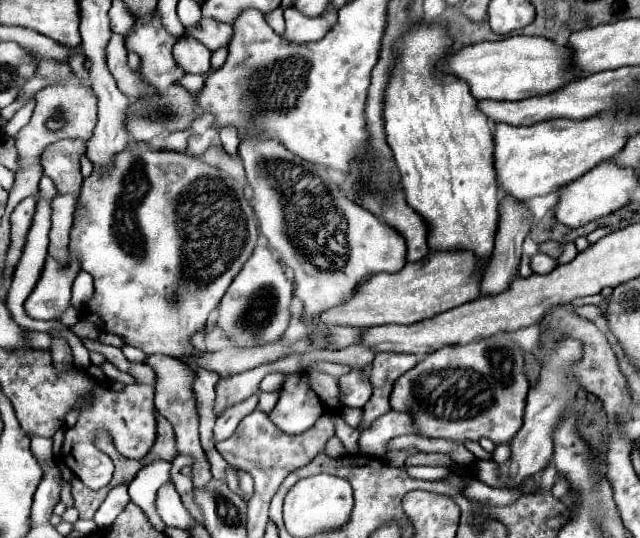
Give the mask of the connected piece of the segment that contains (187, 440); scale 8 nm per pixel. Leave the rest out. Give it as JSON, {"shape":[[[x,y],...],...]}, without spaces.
{"shape":[[[165,354],[147,356],[145,364],[149,364],[157,372],[155,408],[157,408],[157,412],[161,416],[165,416],[173,424],[175,436],[177,436],[179,454],[189,454],[189,456],[195,458],[195,464],[193,464],[193,490],[199,490],[211,480],[211,472],[209,472],[209,462],[205,458],[205,452],[203,452],[201,442],[199,442],[199,410],[197,410],[195,396],[193,396],[193,390],[191,390],[191,382],[193,382],[195,374],[181,360],[165,356]]]}

